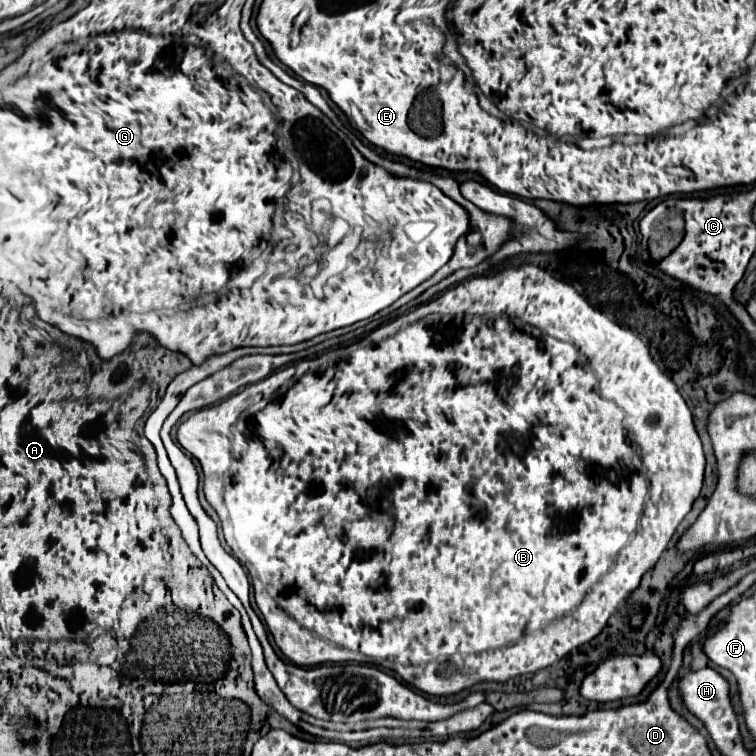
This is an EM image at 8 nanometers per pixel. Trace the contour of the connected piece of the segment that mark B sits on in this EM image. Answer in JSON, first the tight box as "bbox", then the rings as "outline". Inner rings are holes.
{"bbox":[178,265,706,697],"outline":[[[534,265],[506,267],[504,271],[490,275],[490,277],[472,277],[472,279],[458,283],[458,287],[444,291],[440,297],[414,309],[412,313],[402,315],[396,321],[380,327],[380,331],[374,331],[372,335],[368,335],[360,343],[328,351],[316,359],[304,359],[304,361],[298,361],[294,365],[288,365],[288,367],[272,373],[268,379],[262,379],[254,385],[248,385],[244,391],[234,393],[212,407],[206,407],[206,409],[192,413],[186,421],[180,423],[178,441],[188,453],[192,453],[200,461],[202,471],[204,471],[204,493],[206,493],[208,503],[220,515],[226,543],[230,545],[234,557],[247,570],[254,588],[256,605],[262,611],[262,617],[264,617],[276,645],[292,663],[296,663],[300,667],[314,667],[320,663],[340,663],[340,661],[370,663],[370,665],[380,666],[381,669],[396,672],[403,681],[416,687],[416,689],[420,689],[422,693],[448,697],[448,695],[454,695],[462,689],[472,687],[478,681],[506,681],[506,679],[516,677],[516,675],[534,673],[538,669],[544,669],[544,667],[556,663],[572,649],[592,641],[604,629],[608,617],[630,595],[630,591],[634,591],[638,587],[640,577],[656,565],[658,557],[662,555],[668,541],[672,539],[676,527],[688,515],[688,511],[692,509],[692,503],[700,495],[704,467],[706,467],[702,441],[694,429],[692,413],[686,407],[686,401],[682,399],[676,383],[672,381],[672,377],[668,377],[654,363],[654,359],[648,351],[648,345],[636,333],[618,325],[612,316],[602,312],[597,307],[594,309],[586,300],[584,295],[578,294],[571,283],[554,279],[550,273],[546,273]],[[550,335],[562,335],[564,341],[554,339]]]}

